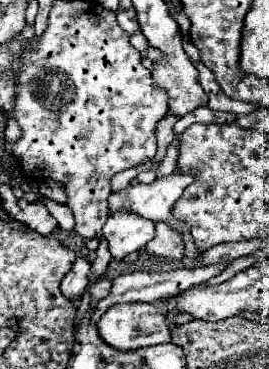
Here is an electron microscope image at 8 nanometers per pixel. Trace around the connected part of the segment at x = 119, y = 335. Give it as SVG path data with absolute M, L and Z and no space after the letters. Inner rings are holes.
M142 302L116 304L116 306L108 308L104 312L104 316L100 318L98 332L108 344L112 344L114 348L120 348L120 350L136 350L136 348L144 348L144 346L170 342L170 330L166 324L164 310L156 304L142 304Z

